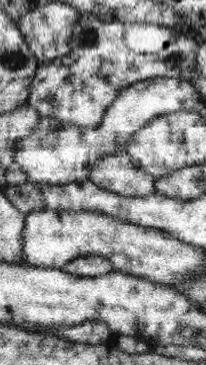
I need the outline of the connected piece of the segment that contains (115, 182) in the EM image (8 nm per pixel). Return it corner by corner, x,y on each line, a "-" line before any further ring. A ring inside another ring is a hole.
126,148
96,160
89,178
102,189
126,198
153,196
155,193
155,177
135,167

